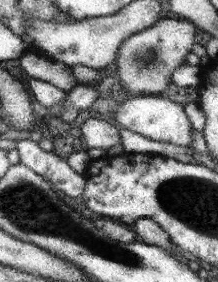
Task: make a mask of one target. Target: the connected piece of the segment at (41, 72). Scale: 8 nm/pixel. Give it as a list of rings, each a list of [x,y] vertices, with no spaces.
[[[23,53],[19,58],[19,65],[29,77],[51,83],[65,92],[79,84],[71,66],[47,56],[41,57],[35,53]]]

